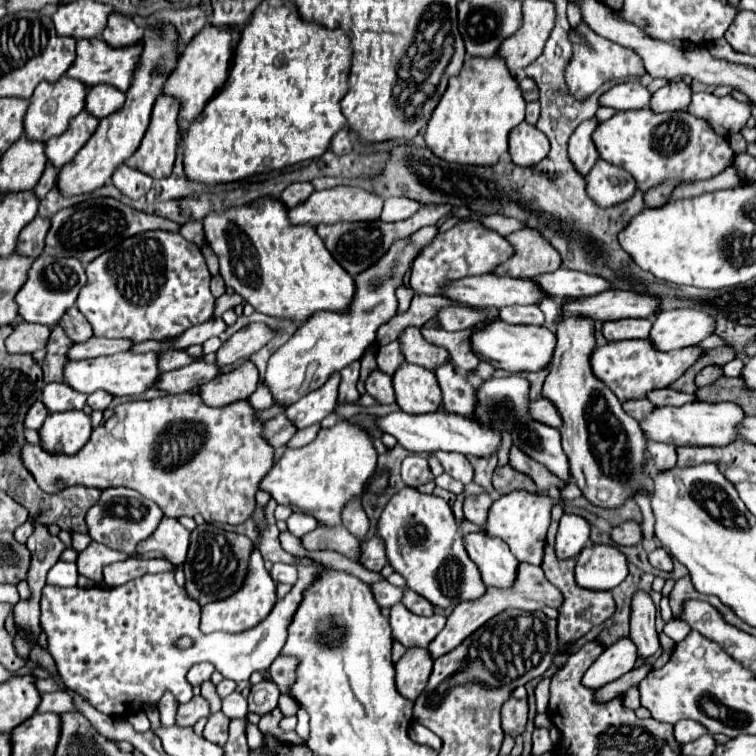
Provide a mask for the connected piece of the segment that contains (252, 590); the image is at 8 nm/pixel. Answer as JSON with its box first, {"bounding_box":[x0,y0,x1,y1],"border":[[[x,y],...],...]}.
{"bounding_box":[201,544,277,634],"border":[[[253,544],[245,584],[233,596],[225,598],[225,600],[215,600],[215,602],[209,602],[209,604],[203,606],[201,632],[203,634],[209,634],[209,632],[229,632],[229,634],[245,632],[245,630],[261,624],[261,620],[265,620],[265,616],[269,616],[269,612],[273,610],[275,602],[277,602],[275,584],[273,584],[269,572],[265,570],[265,566],[263,566],[263,556],[259,552],[259,546]]]}

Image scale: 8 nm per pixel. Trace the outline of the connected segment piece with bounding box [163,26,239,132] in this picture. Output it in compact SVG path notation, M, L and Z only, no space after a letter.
M207 26L183 50L183 54L177 62L177 68L173 70L173 74L169 76L169 80L165 82L165 88L163 88L163 94L173 96L181 102L179 118L177 118L181 132L187 132L187 128L195 120L197 112L201 112L205 108L205 104L225 84L227 74L229 74L229 66L231 66L233 48L235 48L237 40L239 40L239 30L221 28L221 26Z

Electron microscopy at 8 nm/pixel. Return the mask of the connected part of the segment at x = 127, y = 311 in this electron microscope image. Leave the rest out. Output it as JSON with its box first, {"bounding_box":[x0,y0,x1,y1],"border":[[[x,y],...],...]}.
{"bounding_box":[77,232,215,342],"border":[[[145,232],[143,236],[127,238],[111,252],[101,254],[87,266],[87,284],[79,292],[77,308],[93,326],[95,336],[129,338],[133,342],[163,340],[185,332],[195,324],[203,324],[213,316],[215,298],[209,290],[211,274],[201,250],[187,242],[179,232]]]}

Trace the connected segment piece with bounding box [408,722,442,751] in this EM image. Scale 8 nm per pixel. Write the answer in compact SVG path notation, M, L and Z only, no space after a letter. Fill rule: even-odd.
M415 722L413 723L409 730L408 735L414 742L417 742L418 744L424 744L432 747L435 750L439 750L442 746L441 739L433 734L429 729L427 729L424 726L421 726L421 724ZM413 725L414 726L413 728Z

